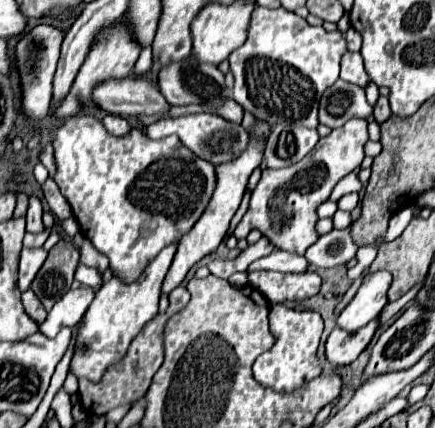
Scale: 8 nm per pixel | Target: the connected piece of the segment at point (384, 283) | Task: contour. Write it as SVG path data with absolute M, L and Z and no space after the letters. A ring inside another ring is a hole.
M376 271L364 277L354 299L342 309L338 317L338 327L354 333L372 321L388 303L386 291L390 287L392 275L388 271Z

